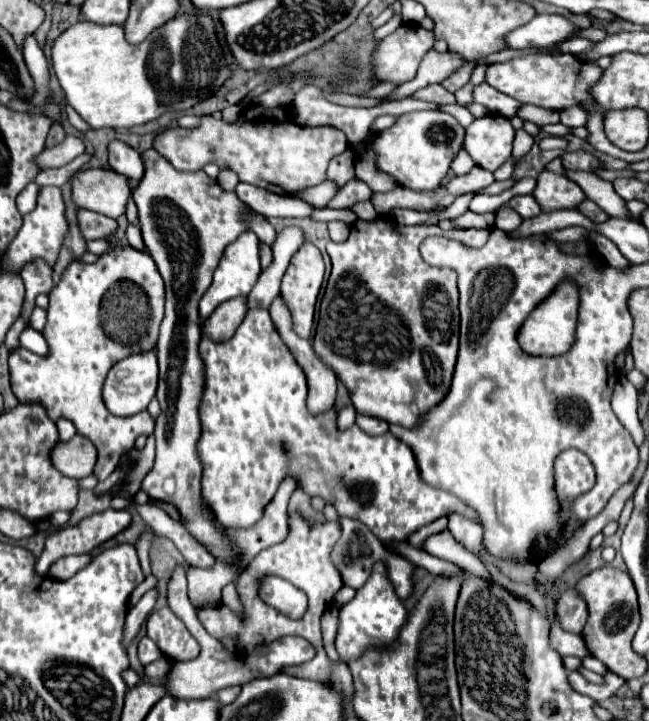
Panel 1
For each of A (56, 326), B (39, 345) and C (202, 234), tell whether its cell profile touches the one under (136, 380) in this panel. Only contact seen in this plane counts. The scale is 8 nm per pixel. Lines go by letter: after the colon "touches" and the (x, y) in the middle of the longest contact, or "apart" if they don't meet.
A: touches (105, 380)
B: apart
C: touches (158, 373)

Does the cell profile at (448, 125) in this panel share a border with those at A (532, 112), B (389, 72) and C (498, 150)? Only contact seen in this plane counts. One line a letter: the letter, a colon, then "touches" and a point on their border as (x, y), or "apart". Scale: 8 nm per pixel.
A: apart
B: apart
C: touches (464, 136)

